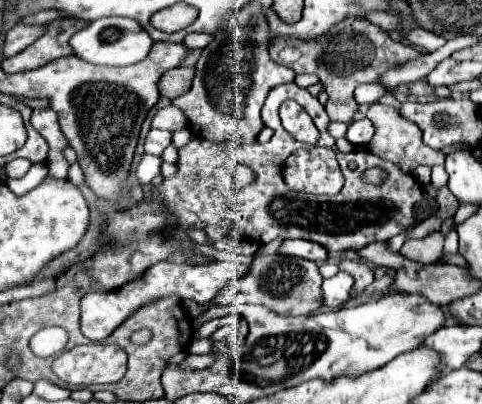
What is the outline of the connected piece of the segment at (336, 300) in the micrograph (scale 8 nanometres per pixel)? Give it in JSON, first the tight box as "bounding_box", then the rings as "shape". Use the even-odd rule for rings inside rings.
{"bounding_box":[322,270,354,306],"shape":[[[340,270],[336,276],[326,278],[322,284],[324,304],[326,306],[342,306],[350,298],[352,288],[354,288],[354,278]]]}

